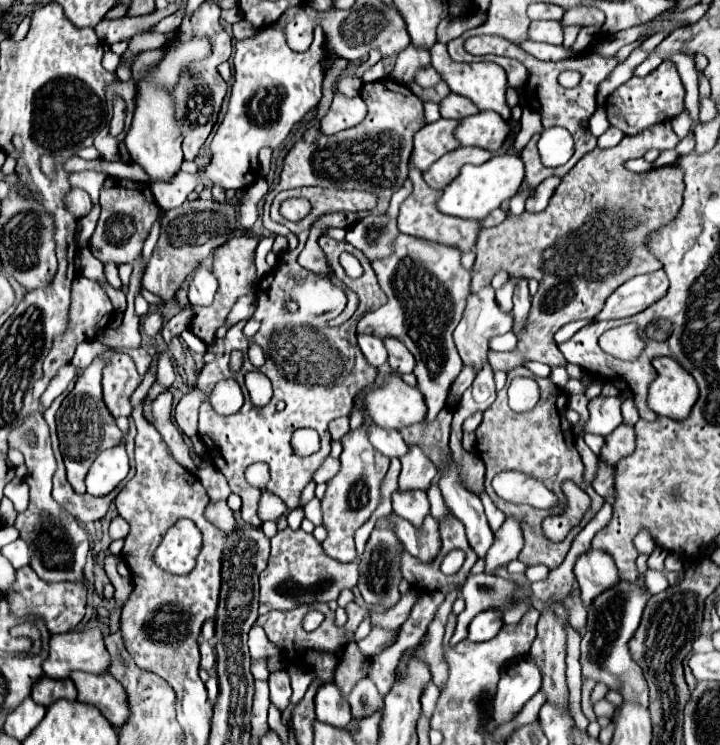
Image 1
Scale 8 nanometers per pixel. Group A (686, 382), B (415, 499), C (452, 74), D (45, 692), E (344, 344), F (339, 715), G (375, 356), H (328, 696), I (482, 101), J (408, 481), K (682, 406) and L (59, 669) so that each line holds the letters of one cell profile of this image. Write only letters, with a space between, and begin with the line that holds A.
A K
B
C I
D
E
F H
G
J
L

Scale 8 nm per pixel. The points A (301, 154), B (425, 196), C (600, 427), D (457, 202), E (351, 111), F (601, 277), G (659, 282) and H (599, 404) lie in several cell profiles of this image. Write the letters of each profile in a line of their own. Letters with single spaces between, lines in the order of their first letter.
A
B
C H
D
E
F
G

